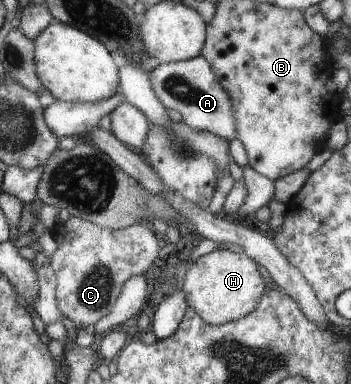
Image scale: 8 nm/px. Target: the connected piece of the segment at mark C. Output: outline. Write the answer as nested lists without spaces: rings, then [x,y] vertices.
[[[71,216],[66,222],[60,220],[52,232],[58,242],[50,262],[56,276],[56,304],[62,318],[83,327],[96,325],[106,316],[122,292],[124,282],[138,274],[146,275],[160,252],[154,232],[138,223],[124,229],[106,229]]]

